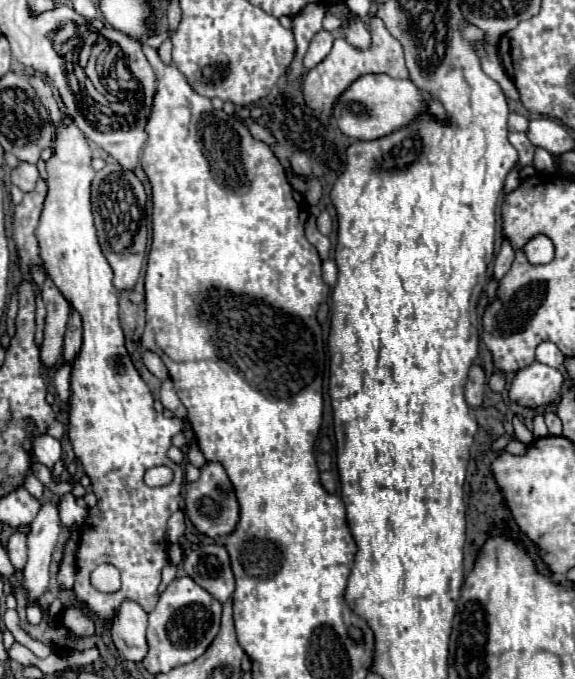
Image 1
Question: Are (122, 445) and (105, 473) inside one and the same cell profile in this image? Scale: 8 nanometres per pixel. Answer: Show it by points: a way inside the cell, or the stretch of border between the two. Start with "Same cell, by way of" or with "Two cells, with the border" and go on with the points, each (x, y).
Same cell, by way of (107, 462)

